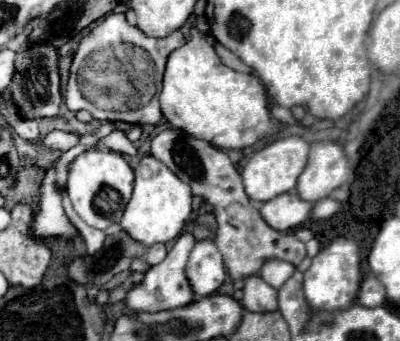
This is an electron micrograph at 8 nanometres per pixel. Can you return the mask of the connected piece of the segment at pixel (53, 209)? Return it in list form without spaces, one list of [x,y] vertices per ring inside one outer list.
[[[48,167],[44,173],[44,179],[40,181],[40,193],[38,193],[38,211],[32,221],[32,233],[38,239],[76,239],[80,237],[80,231],[74,227],[74,223],[68,219],[62,207],[64,189],[56,183],[56,171],[54,167]]]

